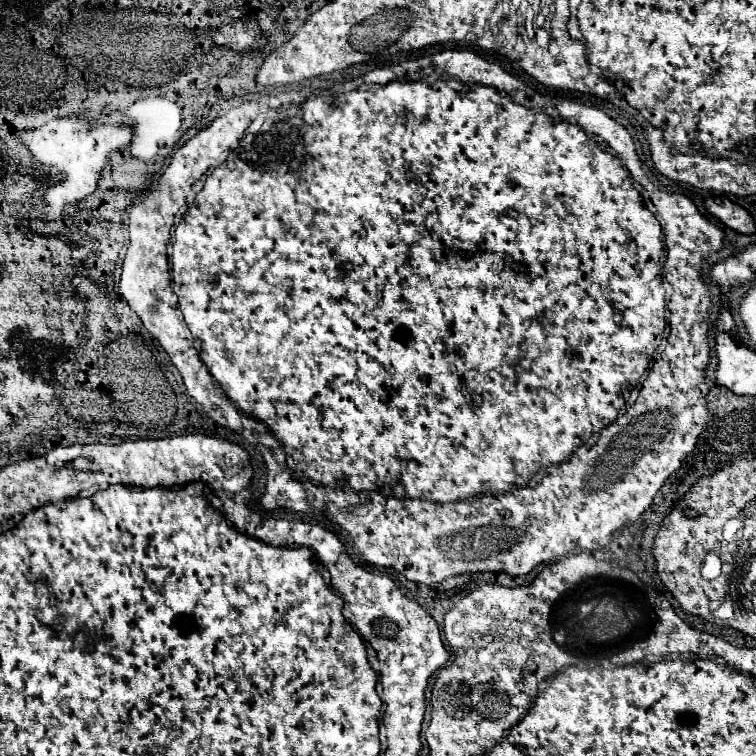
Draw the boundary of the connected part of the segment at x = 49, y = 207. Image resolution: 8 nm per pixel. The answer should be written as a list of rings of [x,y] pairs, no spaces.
[[[80,114],[80,116],[52,120],[38,130],[20,132],[20,138],[28,146],[28,150],[32,152],[34,164],[54,166],[62,174],[62,181],[54,185],[52,189],[47,189],[44,194],[44,202],[46,202],[44,218],[56,220],[62,214],[65,206],[84,200],[88,194],[92,194],[96,190],[100,170],[106,164],[110,152],[120,150],[130,144],[132,128],[92,124],[92,122],[86,122],[84,114]]]

